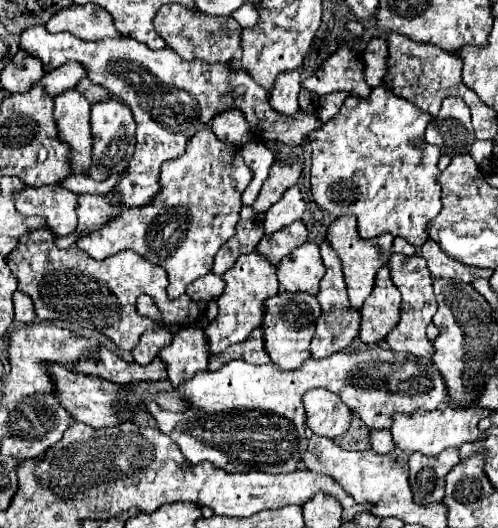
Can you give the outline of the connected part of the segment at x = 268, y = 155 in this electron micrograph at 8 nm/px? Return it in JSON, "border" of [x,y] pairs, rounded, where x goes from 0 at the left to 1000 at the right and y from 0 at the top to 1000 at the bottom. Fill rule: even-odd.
{"border":[[[498,269],[486,277],[484,288],[494,311],[510,328],[498,356],[486,367],[490,390],[502,390],[502,386],[510,386],[530,341],[538,337],[542,314],[550,307],[550,292],[530,277],[530,269]]]}

